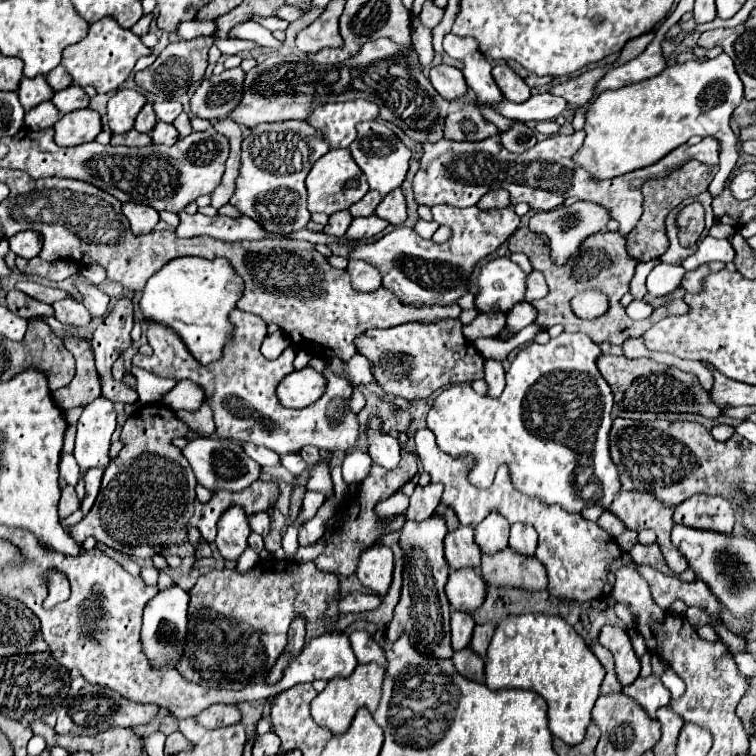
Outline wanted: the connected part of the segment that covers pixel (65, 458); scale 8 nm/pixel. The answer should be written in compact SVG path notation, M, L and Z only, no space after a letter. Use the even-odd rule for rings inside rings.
M62 453L62 457L60 457L60 477L66 483L78 483L80 467L78 467L78 463L76 463L76 459L72 455Z

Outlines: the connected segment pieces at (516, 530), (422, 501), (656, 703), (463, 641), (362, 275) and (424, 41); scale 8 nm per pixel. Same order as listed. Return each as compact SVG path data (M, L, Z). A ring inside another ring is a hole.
M522 523L512 525L512 529L510 529L510 549L512 551L534 557L536 545L538 545L538 533L534 531L534 527L522 525Z
M430 483L426 487L416 487L414 493L412 493L412 497L410 497L410 505L402 513L402 517L404 519L418 519L418 521L428 519L434 513L434 509L438 507L442 491L444 489L442 489L440 483L438 485Z
M650 675L646 679L638 677L632 685L626 685L622 691L628 697L632 697L638 705L642 705L644 711L650 715L650 719L656 719L658 707L670 703L670 691L662 685L660 677L656 675Z
M454 611L454 613L452 613L450 627L452 627L452 649L454 649L454 651L468 647L468 643L470 643L470 639L472 639L474 625L476 625L476 623L474 623L472 615L460 613L460 611Z
M350 261L346 271L350 273L350 281L352 281L352 287L356 291L370 293L370 291L376 291L382 285L378 269L374 269L372 265L368 265L364 261Z
M414 15L414 19L412 19L412 43L414 43L414 51L418 53L420 69L422 69L422 71L426 71L426 67L430 67L430 63L432 63L432 59L434 59L434 47L432 47L432 31L430 31L430 29L426 29L426 27L422 27L422 25L420 25L420 21L416 19L416 15Z

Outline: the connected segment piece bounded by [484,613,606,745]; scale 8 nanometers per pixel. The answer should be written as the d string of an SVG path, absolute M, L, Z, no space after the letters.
M524 613L524 615L510 615L506 617L494 631L494 637L488 647L486 655L486 685L490 689L530 689L542 695L548 703L548 719L550 719L550 733L564 743L578 745L586 729L592 721L592 707L600 695L600 683L604 679L606 671L598 663L596 655L592 655L586 641L568 625L564 619L554 615L542 615L542 613Z

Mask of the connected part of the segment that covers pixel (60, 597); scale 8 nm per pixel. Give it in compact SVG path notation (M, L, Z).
M46 571L44 573L46 585L48 585L48 597L46 597L46 607L54 607L70 597L70 583L62 571Z

